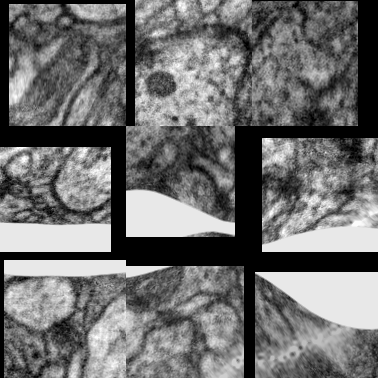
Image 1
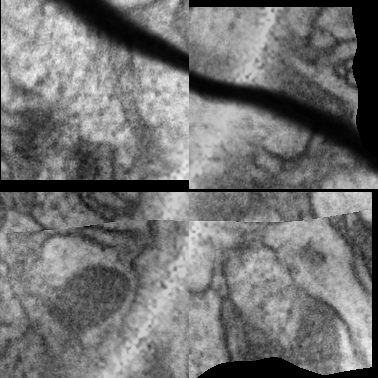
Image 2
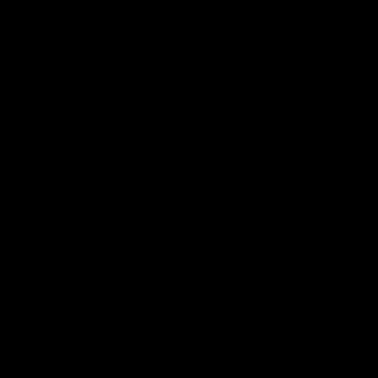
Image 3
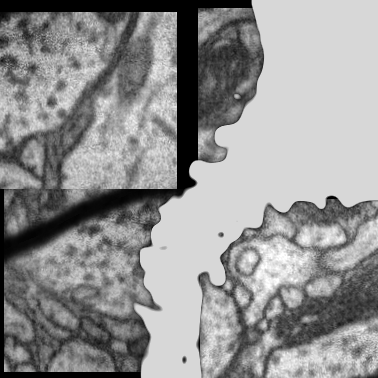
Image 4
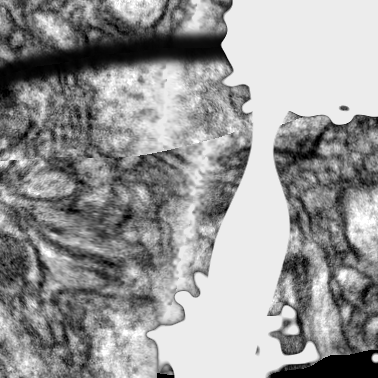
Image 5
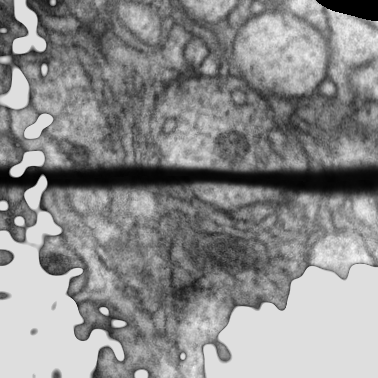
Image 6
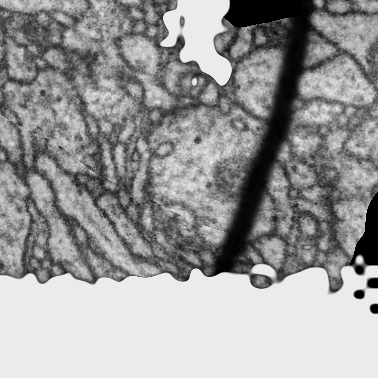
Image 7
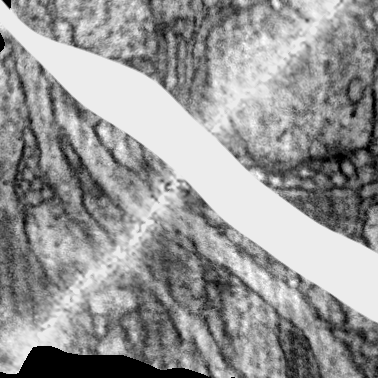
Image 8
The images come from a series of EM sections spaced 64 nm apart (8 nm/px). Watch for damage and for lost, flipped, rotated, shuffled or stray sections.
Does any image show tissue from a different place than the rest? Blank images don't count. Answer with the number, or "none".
4

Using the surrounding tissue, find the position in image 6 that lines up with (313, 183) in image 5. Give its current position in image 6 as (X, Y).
(284, 230)

